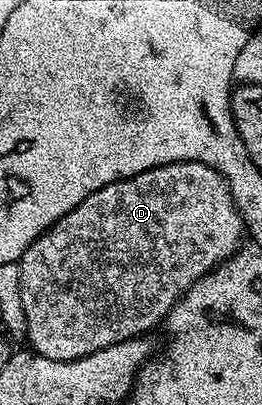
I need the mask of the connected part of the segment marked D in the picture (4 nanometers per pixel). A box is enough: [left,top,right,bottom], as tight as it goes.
[18,162,245,360]

